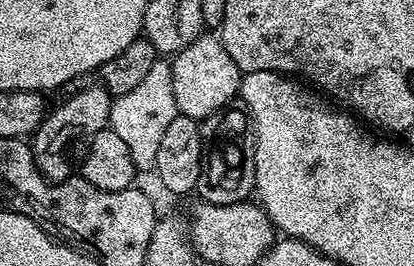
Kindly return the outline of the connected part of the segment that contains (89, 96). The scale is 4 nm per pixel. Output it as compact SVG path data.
M100 84L92 85L75 91L66 102L59 103L54 110L52 107L46 113L41 125L31 135L33 158L37 161L37 165L41 167L45 177L50 180L61 180L66 177L67 171L64 170L65 162L61 157L64 156L65 149L76 138L88 140L109 125L114 95L110 94Z

